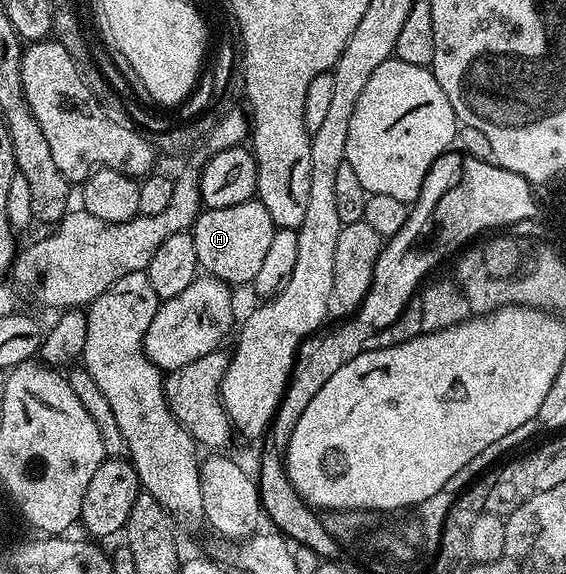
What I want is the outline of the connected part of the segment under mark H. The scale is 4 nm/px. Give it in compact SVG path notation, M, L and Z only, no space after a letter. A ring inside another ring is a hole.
M255 197L242 201L242 205L226 205L226 209L201 210L190 228L200 271L229 285L251 285L254 277L258 277L258 269L270 249L270 240L276 230L276 222Z

